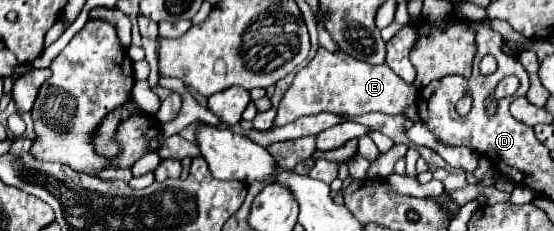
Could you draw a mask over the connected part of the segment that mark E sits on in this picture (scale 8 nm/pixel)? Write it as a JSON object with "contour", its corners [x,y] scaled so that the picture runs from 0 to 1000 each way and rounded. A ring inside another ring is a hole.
{"contour":[[[578,208],[570,242],[534,320],[527,372],[513,407],[491,554],[505,554],[531,528],[542,502],[578,494],[578,485],[635,502],[682,476],[697,494],[726,494],[733,468],[751,450],[751,424],[755,390],[747,381],[747,364],[733,364],[697,277],[671,286],[664,268],[635,251],[617,216],[592,225],[588,208]]]}

